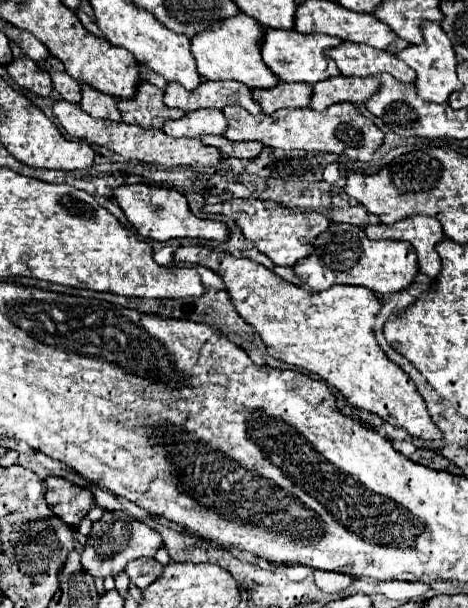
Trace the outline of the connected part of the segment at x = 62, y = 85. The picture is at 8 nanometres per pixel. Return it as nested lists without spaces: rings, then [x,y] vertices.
[[[49,55],[43,63],[39,63],[39,67],[43,67],[51,75],[53,87],[61,95],[61,99],[65,99],[69,103],[81,101],[81,83],[77,79],[73,79],[71,75],[67,75],[67,71],[59,59]]]

